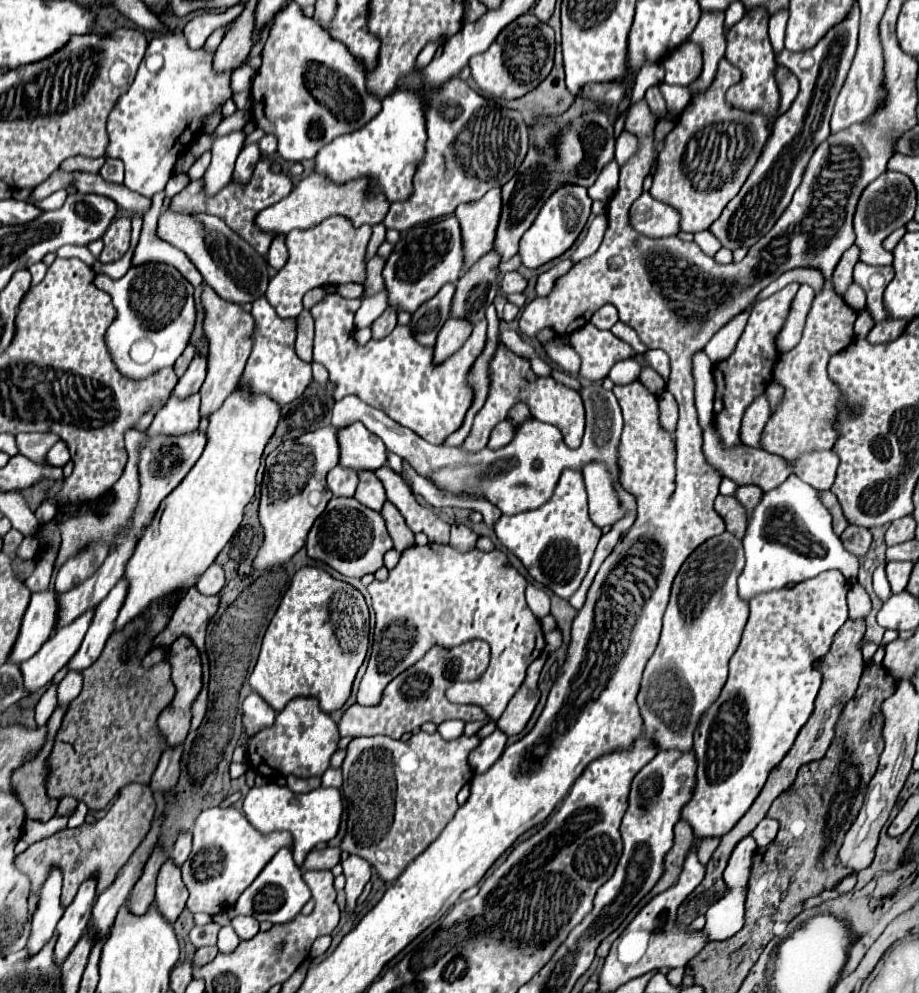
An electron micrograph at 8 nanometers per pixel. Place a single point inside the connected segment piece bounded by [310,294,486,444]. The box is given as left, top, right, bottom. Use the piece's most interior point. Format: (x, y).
(396, 374)

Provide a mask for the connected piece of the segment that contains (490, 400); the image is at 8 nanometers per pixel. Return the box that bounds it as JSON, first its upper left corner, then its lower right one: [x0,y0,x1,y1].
[462,342,585,452]

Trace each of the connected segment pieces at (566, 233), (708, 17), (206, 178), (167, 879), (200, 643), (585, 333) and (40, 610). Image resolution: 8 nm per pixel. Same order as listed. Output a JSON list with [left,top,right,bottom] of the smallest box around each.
[[520,184,592,268],[690,14,726,96],[202,132,244,196],[156,858,188,922],[168,588,220,652],[570,324,634,382],[8,590,56,664]]

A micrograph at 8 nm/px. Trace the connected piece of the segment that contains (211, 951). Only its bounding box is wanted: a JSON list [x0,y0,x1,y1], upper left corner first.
[194,946,218,966]

